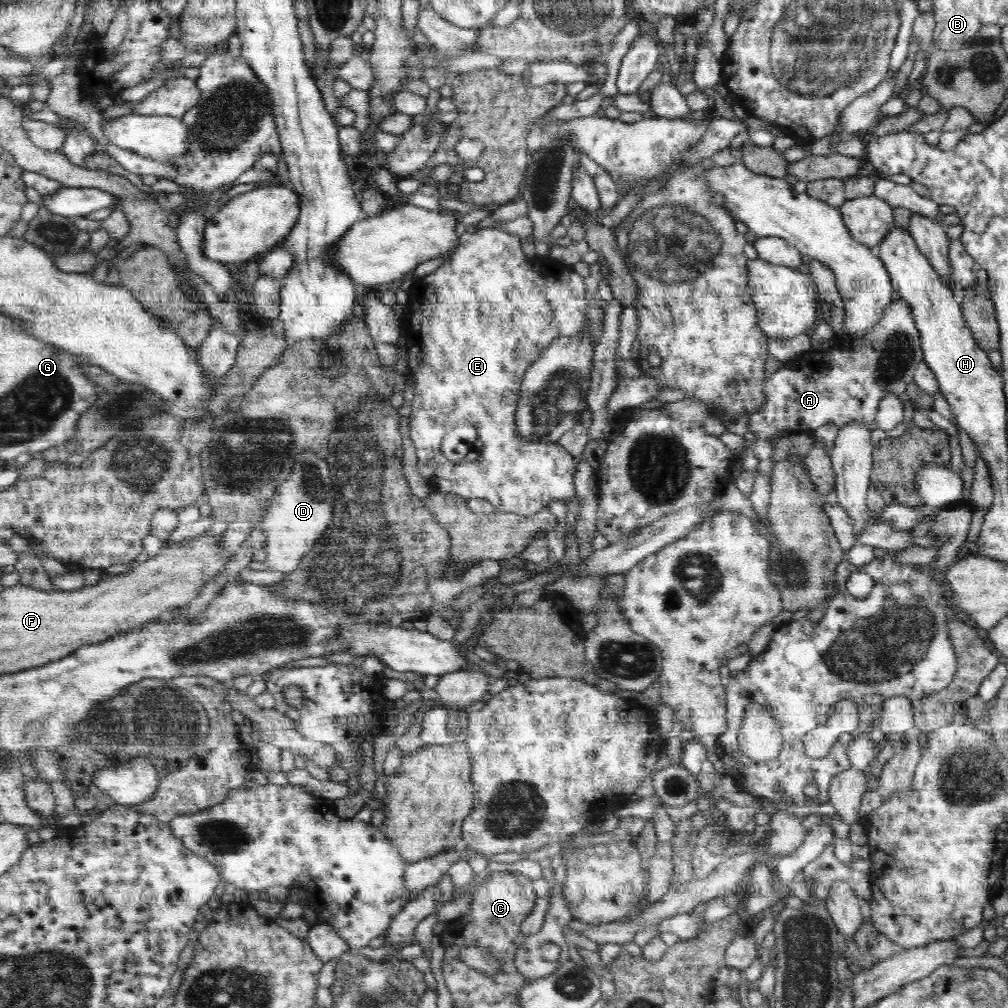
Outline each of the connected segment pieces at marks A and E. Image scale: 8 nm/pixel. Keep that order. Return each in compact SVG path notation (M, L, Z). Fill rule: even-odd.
M897 297L886 308L884 317L869 329L861 340L861 346L855 350L841 349L840 346L828 348L819 355L814 354L812 360L802 364L788 364L767 375L764 380L766 402L758 412L749 417L748 430L760 441L770 441L772 445L788 432L804 432L811 436L824 424L835 424L838 429L850 422L863 422L869 430L876 430L876 412L884 396L893 394L900 396L907 392L908 384L913 382L913 374L923 360L921 338L917 329L910 305Z
M496 228L471 229L464 232L459 239L458 248L433 272L418 280L410 280L407 283L409 294L409 304L404 319L404 334L402 347L407 351L407 364L411 374L414 376L415 388L414 397L411 403L411 415L409 419L409 437L416 447L417 471L418 474L434 491L440 494L455 494L462 498L482 498L490 501L498 512L516 513L520 516L532 516L538 510L548 507L550 500L566 501L575 496L574 475L576 472L575 458L557 443L530 443L526 442L516 432L515 412L517 411L518 400L520 400L520 386L526 374L526 370L532 366L532 363L544 352L544 349L552 344L556 338L567 336L572 338L580 334L584 328L589 325L589 332L593 338L595 347L604 332L605 308L598 296L592 296L586 290L584 277L572 270L567 265L555 262L549 255L546 257L533 258L526 257L522 251L523 239L520 236L512 236L502 233ZM468 423L474 426L478 431L478 436L482 439L484 449L476 462L462 462L462 464L452 464L446 460L446 457L440 450L442 439L456 425Z

